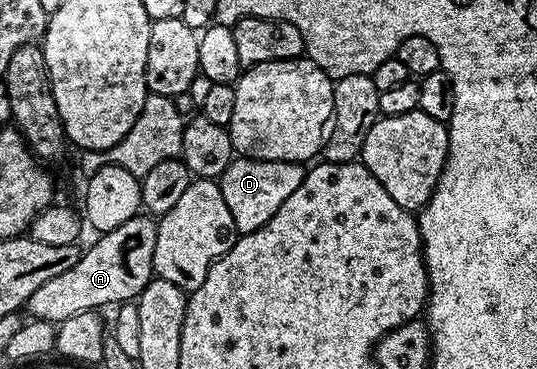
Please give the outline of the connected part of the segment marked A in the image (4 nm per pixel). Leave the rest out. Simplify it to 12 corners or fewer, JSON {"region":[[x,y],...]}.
{"region":[[139,214],[26,299],[38,322],[137,301],[157,230]]}

